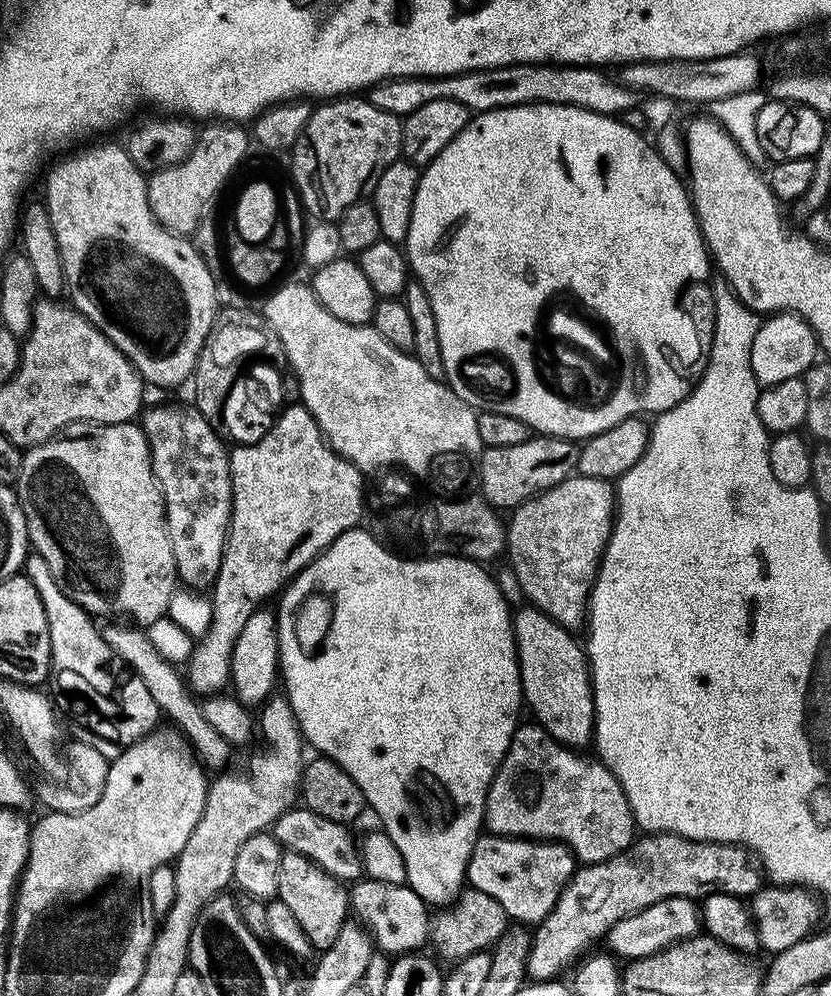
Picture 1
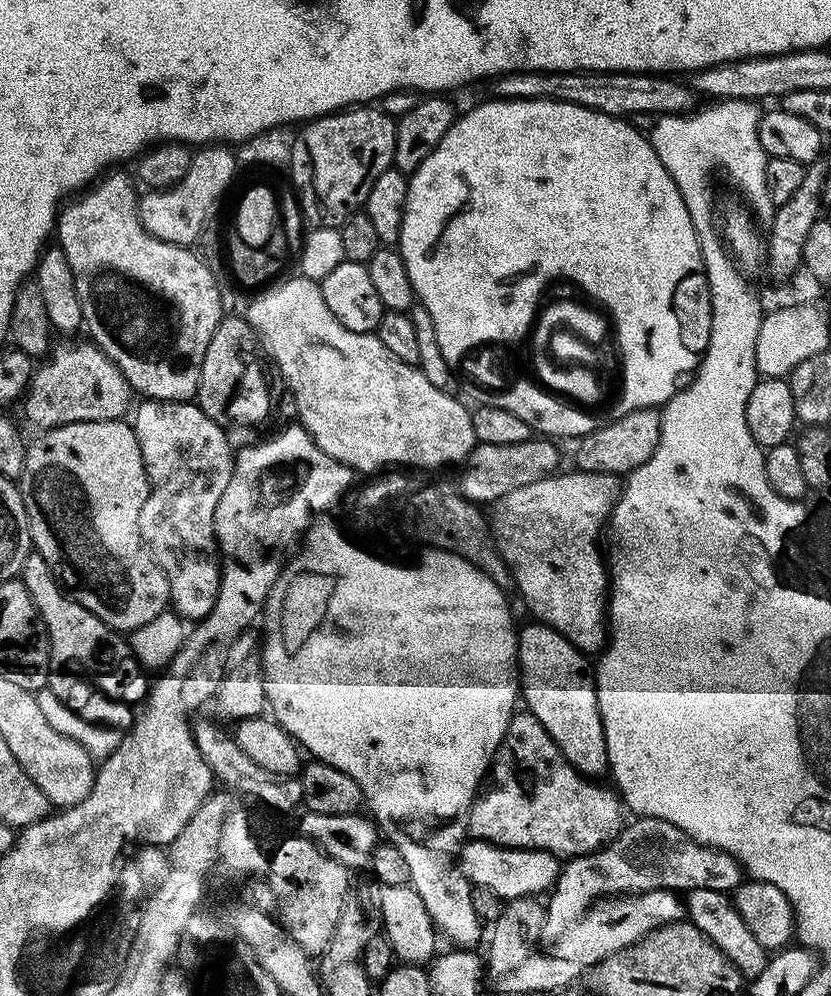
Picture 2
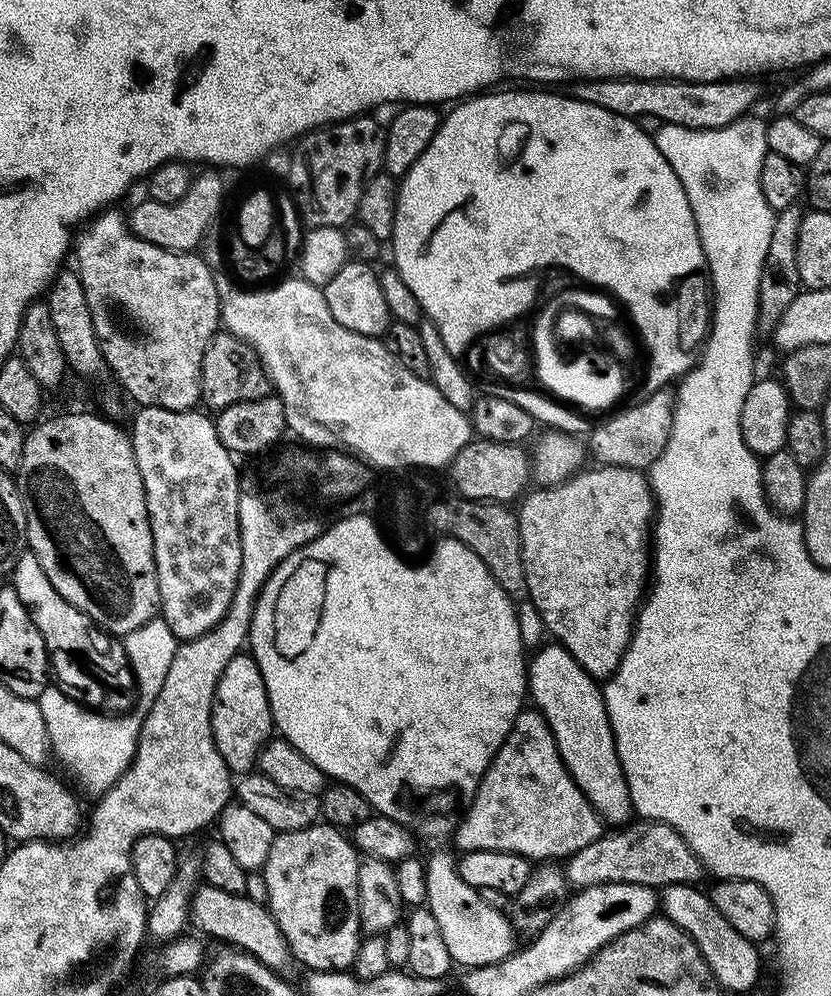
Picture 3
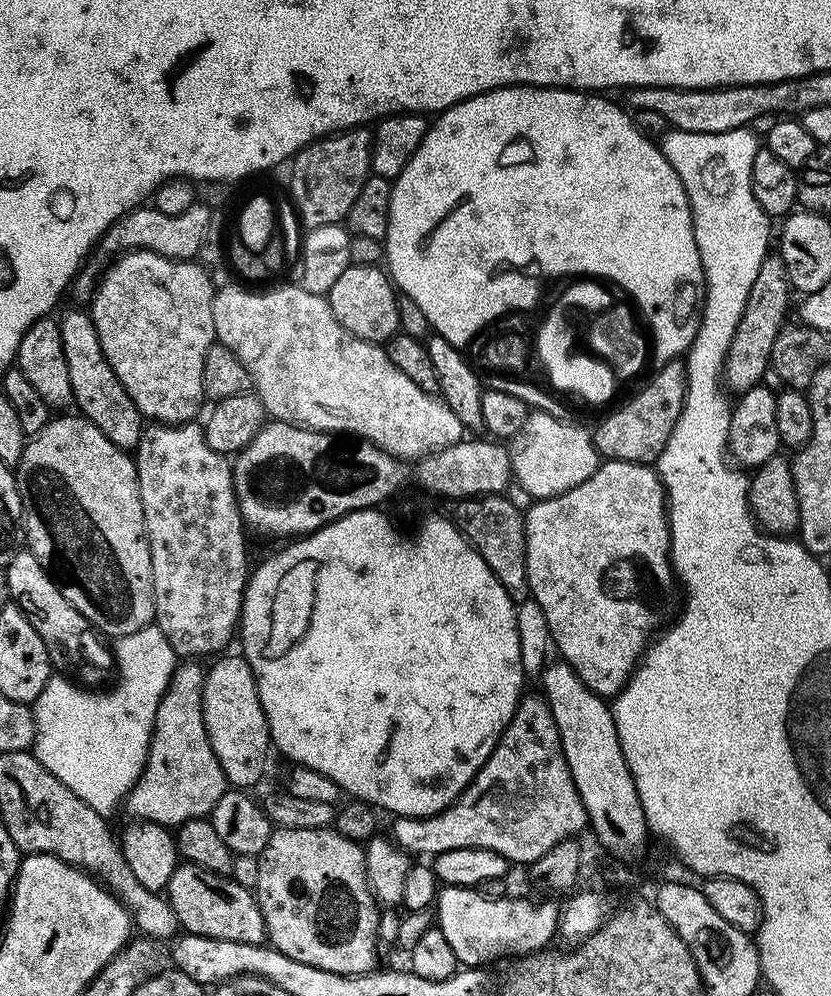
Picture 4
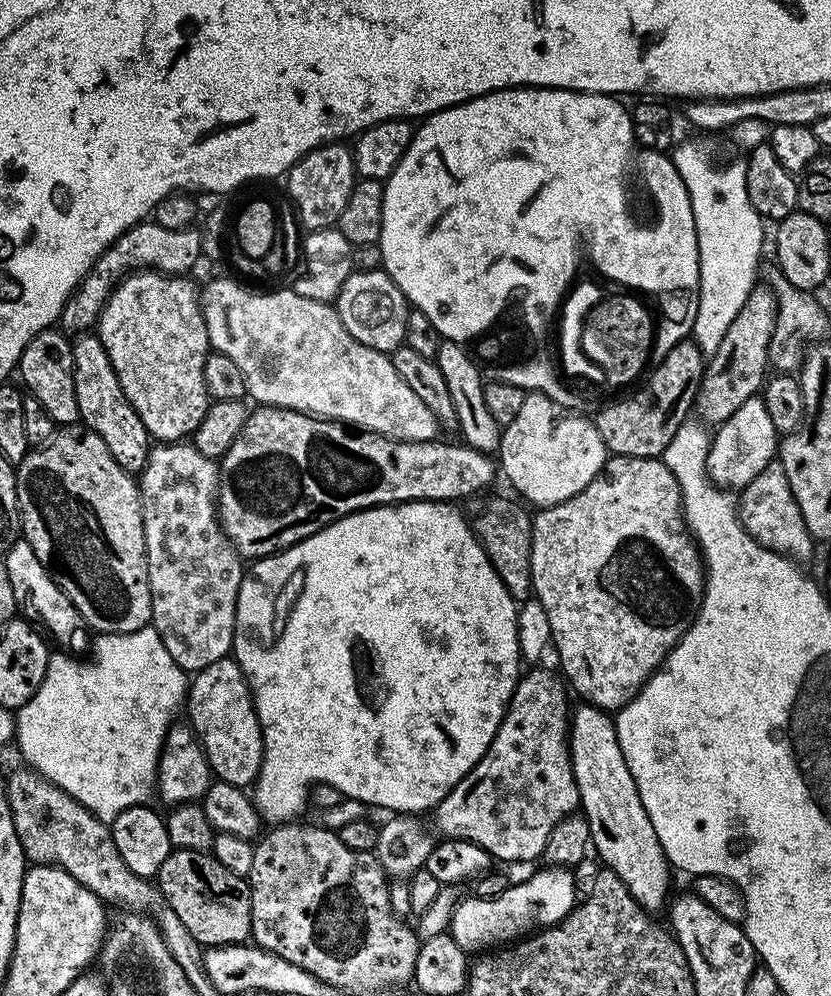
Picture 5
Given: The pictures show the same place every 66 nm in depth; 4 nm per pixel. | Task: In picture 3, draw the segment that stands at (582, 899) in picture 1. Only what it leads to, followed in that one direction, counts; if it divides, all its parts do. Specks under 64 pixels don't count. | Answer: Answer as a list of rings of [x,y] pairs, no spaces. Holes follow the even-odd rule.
[[[641,819],[621,827],[613,836],[601,834],[590,846],[582,846],[566,860],[566,875],[573,889],[595,884],[645,884],[661,890],[668,884],[691,884],[706,876],[706,869],[690,846],[670,826]]]

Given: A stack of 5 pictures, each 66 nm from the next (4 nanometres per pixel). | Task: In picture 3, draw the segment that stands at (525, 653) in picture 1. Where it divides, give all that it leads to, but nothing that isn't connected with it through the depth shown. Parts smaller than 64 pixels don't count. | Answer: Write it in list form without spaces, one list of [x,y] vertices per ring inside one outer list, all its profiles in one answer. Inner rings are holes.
[[[548,642],[545,648],[540,648],[532,656],[532,661],[527,661],[528,687],[527,695],[532,695],[535,711],[541,712],[550,726],[550,730],[556,739],[558,754],[564,759],[566,770],[574,778],[574,782],[586,794],[586,798],[594,806],[594,810],[600,815],[605,825],[624,826],[633,819],[632,799],[630,790],[626,786],[626,774],[622,770],[622,762],[616,753],[614,734],[610,726],[608,711],[604,705],[604,694],[601,685],[566,650],[561,644]]]

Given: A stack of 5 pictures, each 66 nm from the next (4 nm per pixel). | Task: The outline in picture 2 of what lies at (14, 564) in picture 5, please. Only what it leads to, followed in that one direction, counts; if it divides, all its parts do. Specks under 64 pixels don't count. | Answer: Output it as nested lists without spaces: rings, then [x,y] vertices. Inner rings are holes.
[[[34,550],[29,551],[19,579],[24,581],[36,607],[36,615],[39,616],[40,623],[44,625],[44,631],[48,634],[47,691],[56,695],[71,712],[78,714],[78,718],[82,718],[88,724],[113,730],[131,729],[138,719],[142,705],[150,695],[150,680],[144,677],[145,669],[136,659],[131,643],[123,635],[114,635],[113,629],[108,628],[106,622],[102,622],[102,618],[90,614],[86,606],[71,600],[54,578],[50,566],[46,566],[46,558],[42,558],[42,554]]]

